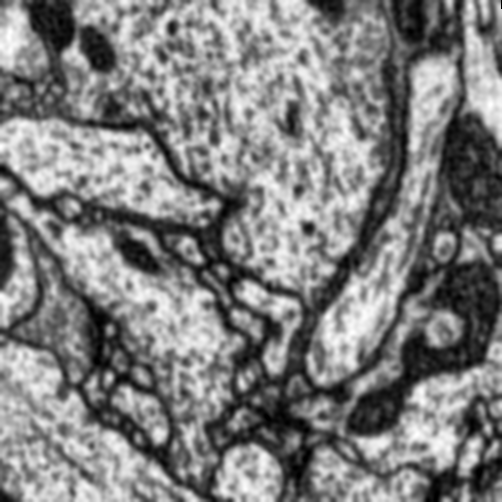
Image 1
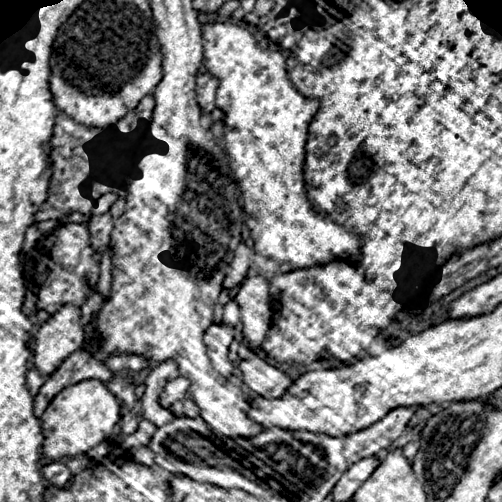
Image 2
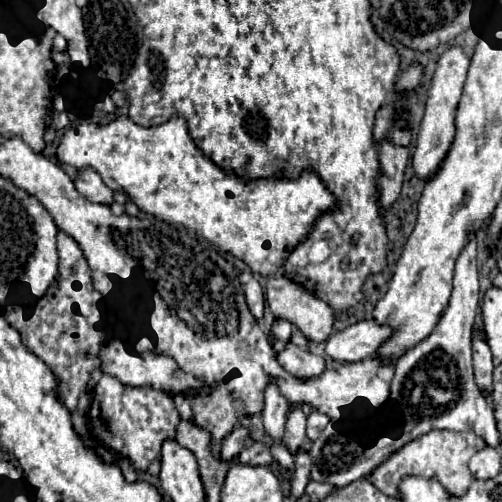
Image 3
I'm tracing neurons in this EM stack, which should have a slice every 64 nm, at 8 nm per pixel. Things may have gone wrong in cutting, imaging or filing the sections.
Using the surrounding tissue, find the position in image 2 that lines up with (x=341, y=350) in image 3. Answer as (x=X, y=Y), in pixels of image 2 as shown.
(x=254, y=378)

